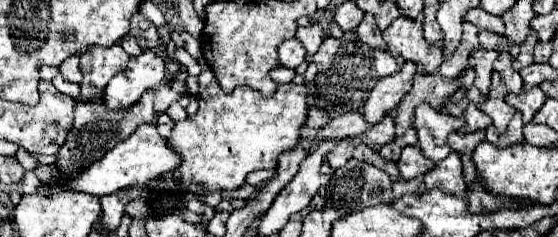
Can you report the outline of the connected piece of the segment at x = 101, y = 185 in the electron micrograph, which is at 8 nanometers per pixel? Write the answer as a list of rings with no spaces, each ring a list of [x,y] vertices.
[[[140,125],[140,129],[136,129],[132,133],[132,137],[128,137],[126,141],[118,143],[112,151],[108,151],[100,161],[92,163],[84,173],[80,173],[74,179],[64,181],[64,177],[58,173],[58,169],[54,165],[44,165],[44,167],[36,167],[36,175],[42,183],[48,185],[62,185],[68,189],[78,189],[84,193],[90,193],[94,197],[102,197],[108,193],[116,193],[124,187],[132,187],[132,185],[150,185],[152,181],[160,179],[164,173],[170,173],[172,169],[180,167],[180,153],[176,153],[166,139],[160,137],[158,127],[156,125]]]

